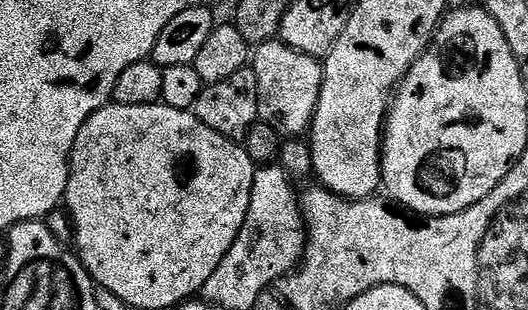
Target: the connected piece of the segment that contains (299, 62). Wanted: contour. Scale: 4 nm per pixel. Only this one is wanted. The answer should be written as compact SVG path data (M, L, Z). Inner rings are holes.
M273 38L254 48L253 66L257 73L259 122L269 124L281 137L306 136L321 93L323 63Z

